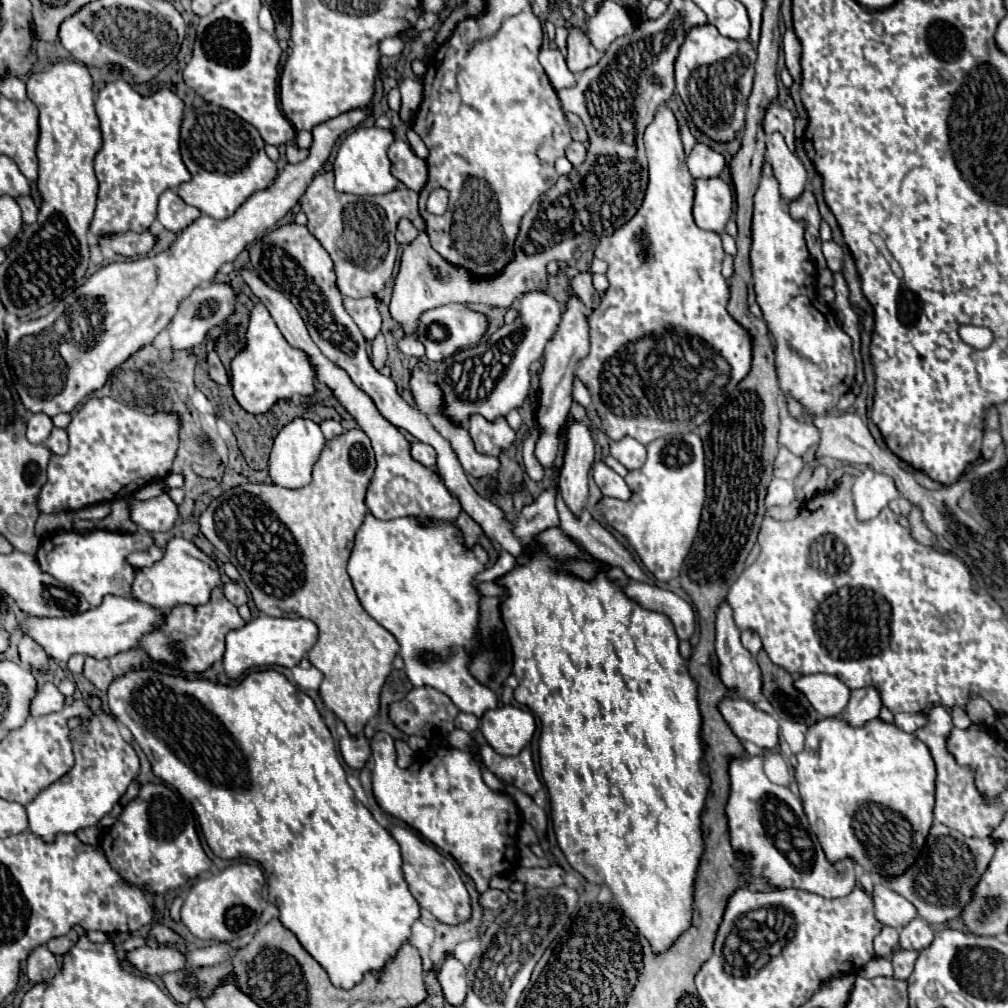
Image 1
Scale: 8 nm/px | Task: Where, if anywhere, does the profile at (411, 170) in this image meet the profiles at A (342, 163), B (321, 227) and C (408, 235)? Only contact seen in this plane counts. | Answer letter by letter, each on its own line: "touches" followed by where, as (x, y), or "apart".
A: touches (390, 161)
B: touches (411, 189)
C: apart

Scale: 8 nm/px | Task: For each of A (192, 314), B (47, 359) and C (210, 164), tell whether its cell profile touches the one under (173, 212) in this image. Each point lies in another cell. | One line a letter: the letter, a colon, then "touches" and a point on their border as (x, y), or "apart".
A: apart
B: touches (191, 223)
C: touches (188, 203)

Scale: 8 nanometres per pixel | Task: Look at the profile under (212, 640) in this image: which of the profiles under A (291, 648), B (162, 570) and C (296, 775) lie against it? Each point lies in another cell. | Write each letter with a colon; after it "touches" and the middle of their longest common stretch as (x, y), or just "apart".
A: touches (225, 640)
B: touches (192, 604)
C: touches (188, 674)

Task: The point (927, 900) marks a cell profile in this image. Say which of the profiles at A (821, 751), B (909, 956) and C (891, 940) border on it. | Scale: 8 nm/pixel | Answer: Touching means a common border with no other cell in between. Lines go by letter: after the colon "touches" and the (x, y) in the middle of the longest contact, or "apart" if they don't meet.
A: touches (914, 860)
B: apart
C: apart

